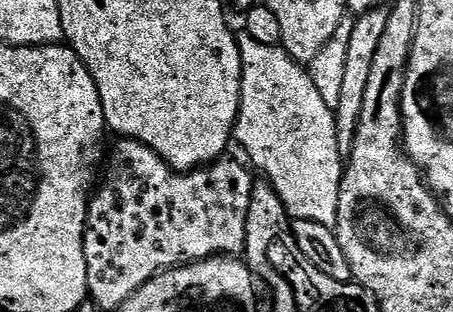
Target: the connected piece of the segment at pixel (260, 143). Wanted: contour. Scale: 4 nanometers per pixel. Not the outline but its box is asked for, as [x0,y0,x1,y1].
[235,32,343,228]

